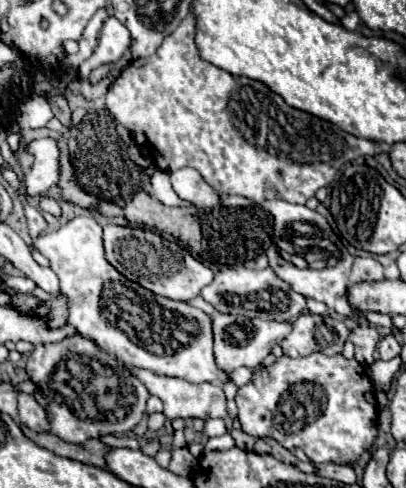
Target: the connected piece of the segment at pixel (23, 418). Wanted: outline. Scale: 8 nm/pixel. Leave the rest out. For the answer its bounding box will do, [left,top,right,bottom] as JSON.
[18,394,50,434]

